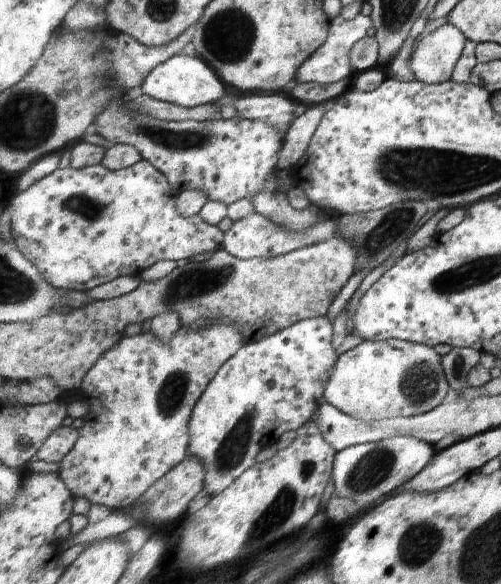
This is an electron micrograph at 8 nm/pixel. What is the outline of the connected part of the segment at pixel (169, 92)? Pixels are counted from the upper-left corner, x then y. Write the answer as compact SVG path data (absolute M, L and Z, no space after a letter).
M186 55L173 56L159 67L155 67L148 74L141 90L147 96L155 100L178 104L187 108L193 108L204 104L214 104L223 100L223 84L217 80L217 76L211 72L211 68L199 60L199 58L187 58Z

